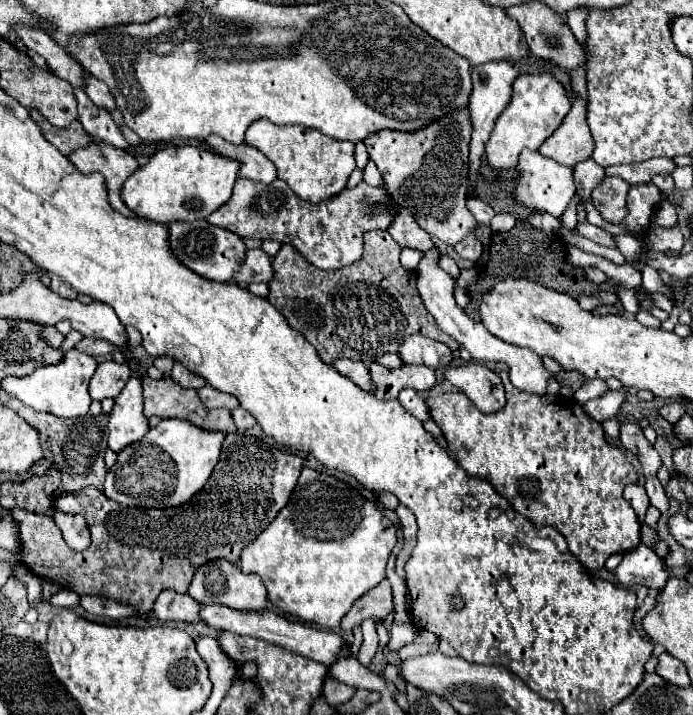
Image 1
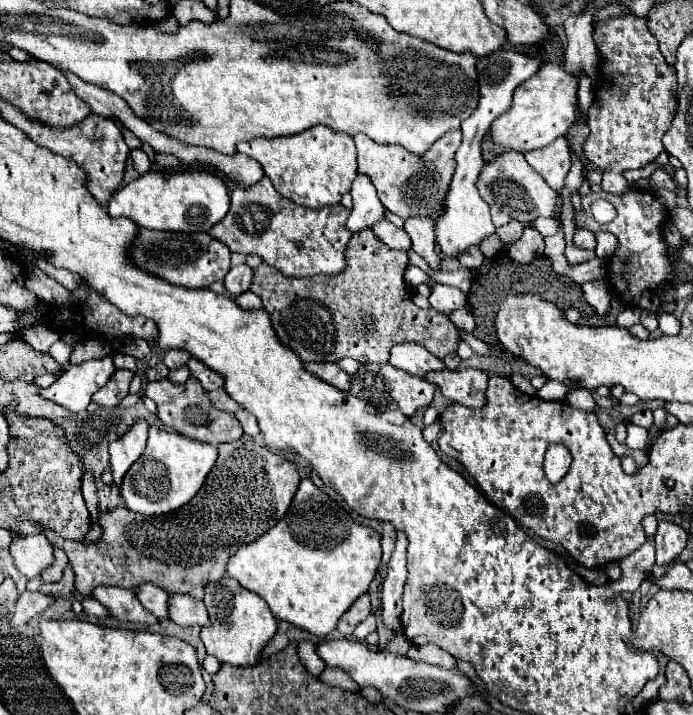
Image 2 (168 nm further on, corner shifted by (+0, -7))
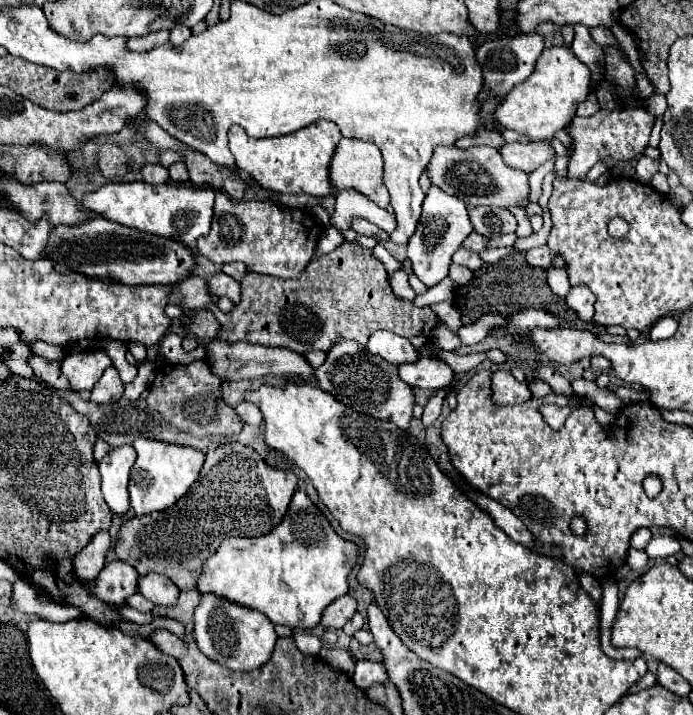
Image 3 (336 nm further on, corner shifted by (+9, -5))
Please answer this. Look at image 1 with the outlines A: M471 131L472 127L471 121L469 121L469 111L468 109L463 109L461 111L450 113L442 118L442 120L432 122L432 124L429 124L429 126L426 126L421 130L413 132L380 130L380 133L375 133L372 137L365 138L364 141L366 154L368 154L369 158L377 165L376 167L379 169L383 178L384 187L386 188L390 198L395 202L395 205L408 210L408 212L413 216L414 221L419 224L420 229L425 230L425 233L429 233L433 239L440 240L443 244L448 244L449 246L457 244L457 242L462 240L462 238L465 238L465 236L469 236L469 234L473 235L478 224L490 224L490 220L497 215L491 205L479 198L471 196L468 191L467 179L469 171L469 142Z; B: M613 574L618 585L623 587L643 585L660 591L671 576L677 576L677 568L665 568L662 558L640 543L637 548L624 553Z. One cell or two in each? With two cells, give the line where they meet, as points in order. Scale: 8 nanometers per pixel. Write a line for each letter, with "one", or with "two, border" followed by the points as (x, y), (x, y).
A: two, border (470, 195), (465, 202), (478, 223)
B: one

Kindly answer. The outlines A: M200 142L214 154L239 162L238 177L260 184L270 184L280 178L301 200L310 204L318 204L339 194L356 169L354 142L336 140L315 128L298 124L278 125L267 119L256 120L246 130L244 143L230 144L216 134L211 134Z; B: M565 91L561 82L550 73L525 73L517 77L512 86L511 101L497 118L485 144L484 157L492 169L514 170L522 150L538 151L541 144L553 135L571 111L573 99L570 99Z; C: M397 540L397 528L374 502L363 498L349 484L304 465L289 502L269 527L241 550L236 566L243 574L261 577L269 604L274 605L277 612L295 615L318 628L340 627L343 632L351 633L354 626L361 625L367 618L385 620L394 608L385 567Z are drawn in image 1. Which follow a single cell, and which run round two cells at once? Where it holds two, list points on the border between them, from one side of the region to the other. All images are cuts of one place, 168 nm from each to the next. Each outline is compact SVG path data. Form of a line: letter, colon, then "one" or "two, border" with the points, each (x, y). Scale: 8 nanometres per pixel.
A: two, border (243, 143), (258, 149), (272, 163), (277, 177)
B: one
C: two, border (385, 579), (383, 578), (371, 589), (363, 593), (352, 604), (340, 620), (340, 626)

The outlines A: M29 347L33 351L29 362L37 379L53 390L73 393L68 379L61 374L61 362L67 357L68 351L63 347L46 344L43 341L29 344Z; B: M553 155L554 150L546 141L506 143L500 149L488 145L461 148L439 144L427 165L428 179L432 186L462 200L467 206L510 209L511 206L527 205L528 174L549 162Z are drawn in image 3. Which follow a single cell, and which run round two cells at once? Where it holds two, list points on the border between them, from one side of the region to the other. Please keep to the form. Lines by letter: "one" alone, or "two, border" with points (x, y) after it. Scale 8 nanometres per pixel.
A: two, border (33, 354), (35, 353), (60, 362)
B: two, border (498, 149), (497, 151), (505, 164), (523, 170), (527, 174)

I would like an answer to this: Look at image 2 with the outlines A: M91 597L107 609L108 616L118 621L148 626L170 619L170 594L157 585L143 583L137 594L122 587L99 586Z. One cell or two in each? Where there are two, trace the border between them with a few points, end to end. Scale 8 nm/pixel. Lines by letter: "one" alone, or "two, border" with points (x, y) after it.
A: two, border (136, 594), (137, 599), (158, 621)

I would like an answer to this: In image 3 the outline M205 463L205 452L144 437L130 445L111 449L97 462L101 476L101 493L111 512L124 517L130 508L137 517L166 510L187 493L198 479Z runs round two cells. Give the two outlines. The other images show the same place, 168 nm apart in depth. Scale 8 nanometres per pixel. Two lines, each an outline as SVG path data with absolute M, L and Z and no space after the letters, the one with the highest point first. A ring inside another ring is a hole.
M144 437L131 443L137 453L129 480L129 498L131 508L137 517L166 510L187 493L198 479L205 463L205 452L193 447L182 447Z
M133 445L111 449L97 462L101 476L101 493L111 512L124 517L131 508L129 480L132 466L137 458Z

